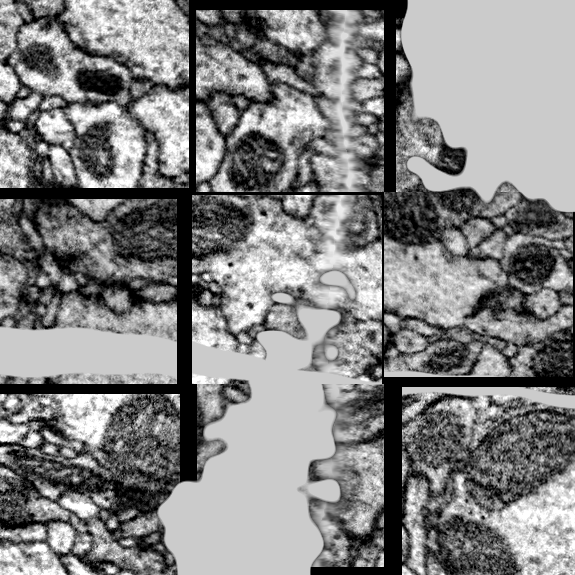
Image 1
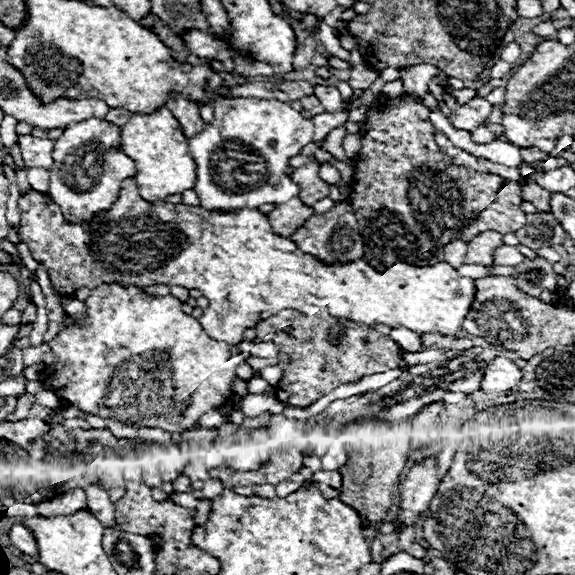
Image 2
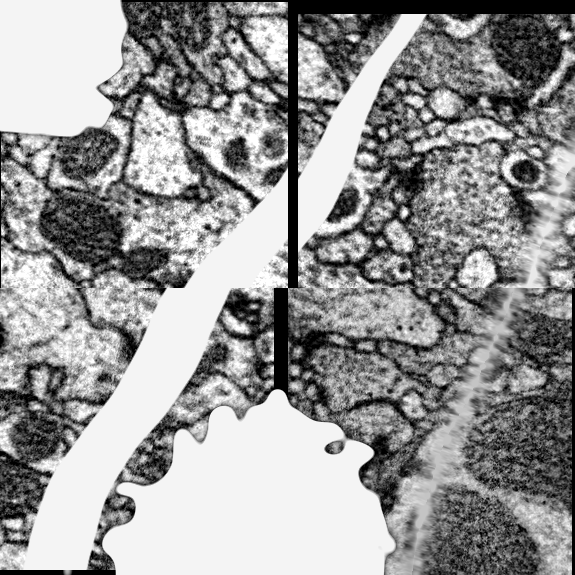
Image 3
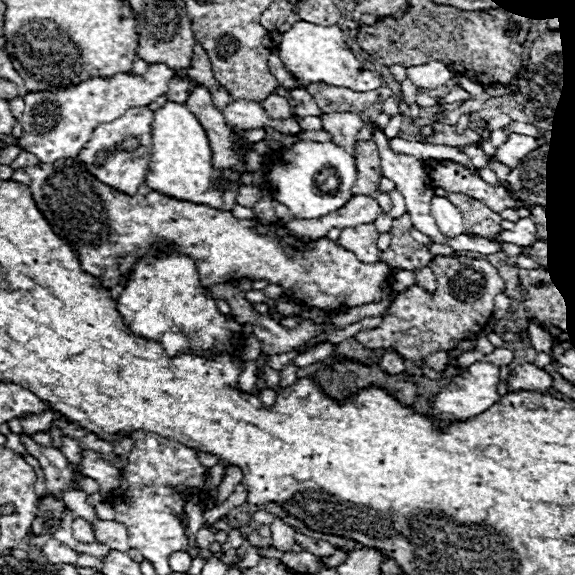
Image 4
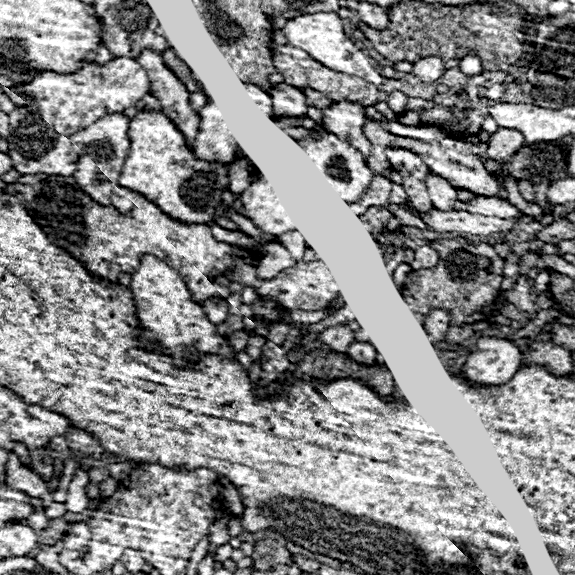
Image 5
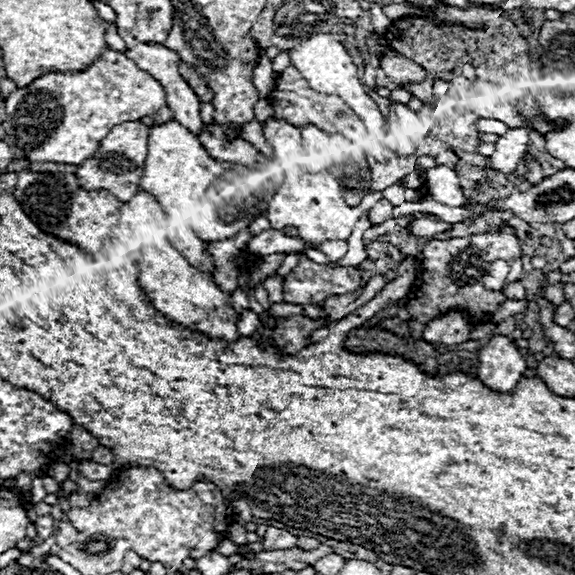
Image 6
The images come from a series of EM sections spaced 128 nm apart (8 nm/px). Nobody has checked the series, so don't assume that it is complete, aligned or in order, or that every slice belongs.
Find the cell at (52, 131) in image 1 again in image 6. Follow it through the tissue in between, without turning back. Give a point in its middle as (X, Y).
(61, 118)

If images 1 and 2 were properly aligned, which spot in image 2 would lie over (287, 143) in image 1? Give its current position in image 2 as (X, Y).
(263, 155)

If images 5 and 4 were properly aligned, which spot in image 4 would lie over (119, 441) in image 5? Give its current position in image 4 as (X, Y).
(114, 430)

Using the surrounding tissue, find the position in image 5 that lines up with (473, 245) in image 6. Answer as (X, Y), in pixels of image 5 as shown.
(462, 240)

